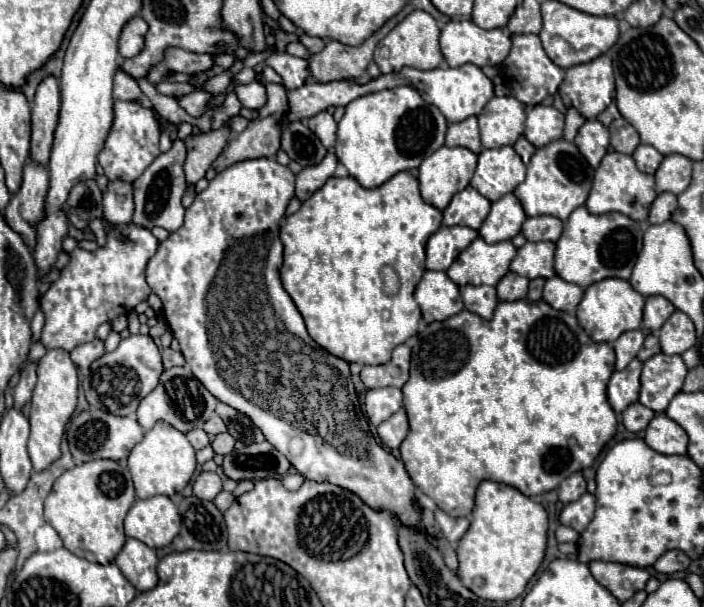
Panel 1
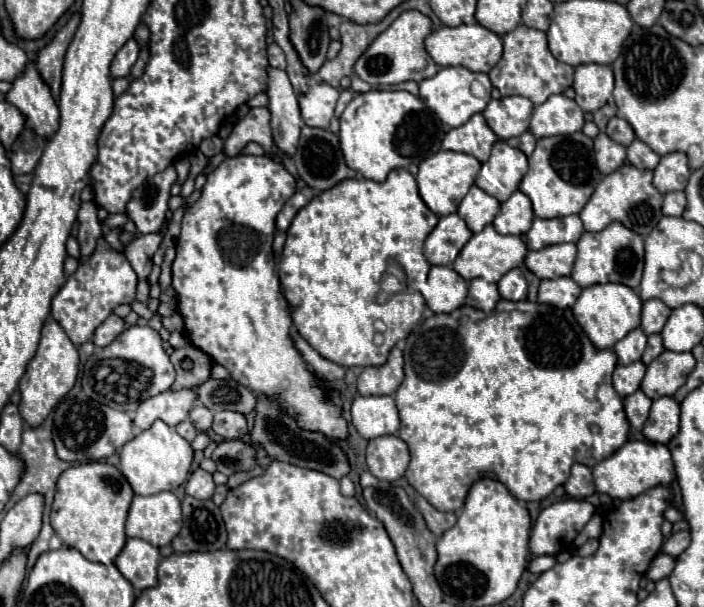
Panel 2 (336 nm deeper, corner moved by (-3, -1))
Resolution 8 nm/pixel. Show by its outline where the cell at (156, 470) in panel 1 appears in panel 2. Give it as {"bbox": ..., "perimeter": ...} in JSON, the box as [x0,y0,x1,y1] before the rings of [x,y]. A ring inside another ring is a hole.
{"bbox":[119,421,193,495],"perimeter":[[[155,421],[147,431],[135,435],[121,447],[119,459],[119,471],[129,481],[135,495],[153,495],[161,491],[175,491],[189,479],[193,449],[173,427],[163,421]]]}

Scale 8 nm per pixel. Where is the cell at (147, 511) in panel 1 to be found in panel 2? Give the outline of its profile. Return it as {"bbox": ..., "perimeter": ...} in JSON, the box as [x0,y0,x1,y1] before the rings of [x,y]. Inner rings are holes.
{"bbox":[125,491,181,547],"perimeter":[[[171,491],[159,495],[135,495],[125,533],[127,537],[139,537],[155,547],[169,545],[181,529],[181,501]]]}

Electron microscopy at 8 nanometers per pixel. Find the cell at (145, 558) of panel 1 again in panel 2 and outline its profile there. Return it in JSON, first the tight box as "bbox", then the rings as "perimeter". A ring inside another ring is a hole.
{"bbox":[115,539,160,591],"perimeter":[[[127,539],[123,551],[115,559],[115,565],[137,591],[143,591],[157,585],[157,565],[160,561],[157,547],[143,539]]]}

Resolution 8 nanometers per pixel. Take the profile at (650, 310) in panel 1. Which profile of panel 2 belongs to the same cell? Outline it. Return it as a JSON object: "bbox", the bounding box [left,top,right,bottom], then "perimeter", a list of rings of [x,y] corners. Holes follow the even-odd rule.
{"bbox":[641,299,671,335],"perimeter":[[[647,299],[643,301],[643,311],[641,311],[641,329],[645,335],[661,333],[671,309],[661,301],[661,299]]]}

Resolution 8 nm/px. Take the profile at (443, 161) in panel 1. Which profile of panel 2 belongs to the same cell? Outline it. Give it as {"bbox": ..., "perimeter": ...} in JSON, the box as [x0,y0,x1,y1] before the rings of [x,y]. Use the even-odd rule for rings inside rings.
{"bbox":[417,151,481,217],"perimeter":[[[437,151],[435,155],[431,155],[419,163],[419,173],[417,173],[419,195],[423,197],[425,205],[439,217],[455,213],[461,199],[467,195],[469,187],[475,183],[479,167],[481,167],[481,163],[473,155],[457,153],[457,151]]]}

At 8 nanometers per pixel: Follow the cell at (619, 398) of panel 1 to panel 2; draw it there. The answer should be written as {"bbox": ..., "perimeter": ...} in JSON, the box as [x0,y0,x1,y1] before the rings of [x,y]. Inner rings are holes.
{"bbox":[613,361,645,397],"perimeter":[[[635,361],[631,365],[617,365],[613,373],[613,387],[619,393],[619,397],[627,397],[635,393],[643,381],[645,365],[641,361]]]}

